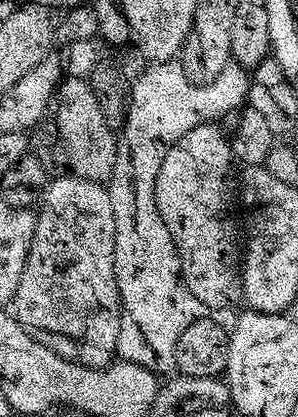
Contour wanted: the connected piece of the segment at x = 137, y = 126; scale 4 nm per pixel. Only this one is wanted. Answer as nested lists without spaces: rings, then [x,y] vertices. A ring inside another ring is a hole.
[[[174,61],[150,63],[145,67],[147,69],[138,78],[133,78],[130,87],[128,119],[118,137],[116,167],[108,182],[112,211],[116,215],[114,270],[118,280],[118,300],[122,302],[117,356],[153,373],[170,375],[175,372],[176,342],[180,340],[184,327],[207,316],[208,311],[182,281],[176,243],[172,243],[172,235],[168,235],[168,227],[164,227],[164,219],[160,219],[160,211],[156,207],[156,175],[160,175],[160,163],[164,163],[164,155],[168,155],[170,148],[184,139],[192,127],[213,122],[218,119],[214,117],[222,117],[225,113],[233,114],[247,104],[250,73],[242,66],[231,63],[224,67],[224,71],[220,71],[212,83],[197,85],[188,79],[188,75],[184,75],[181,64]]]

